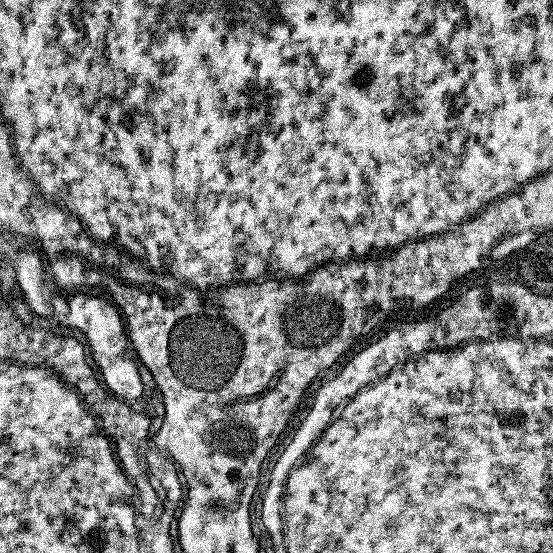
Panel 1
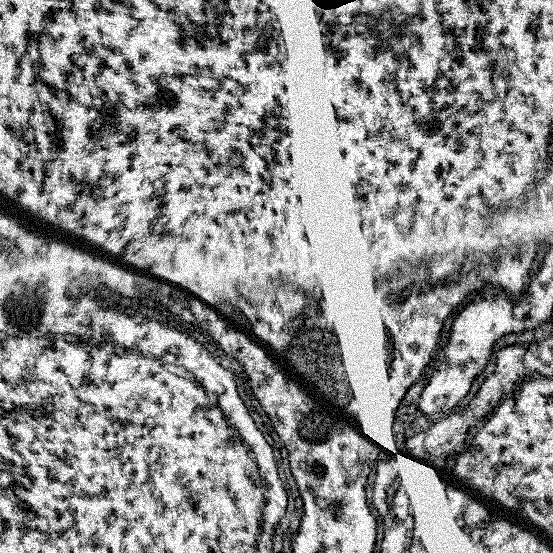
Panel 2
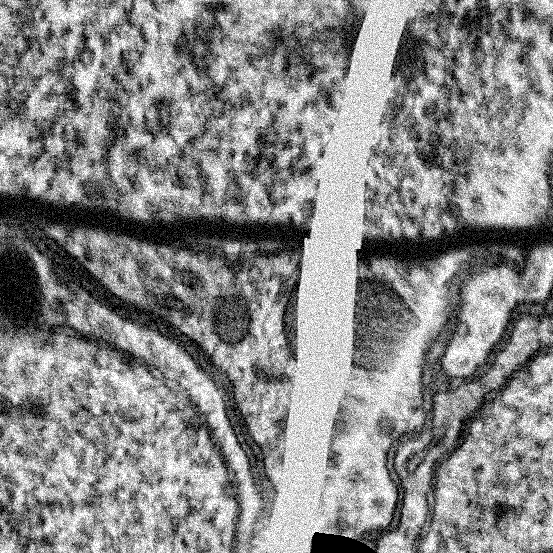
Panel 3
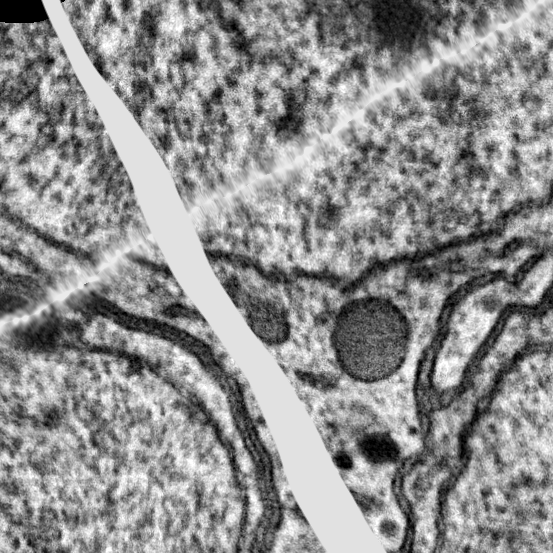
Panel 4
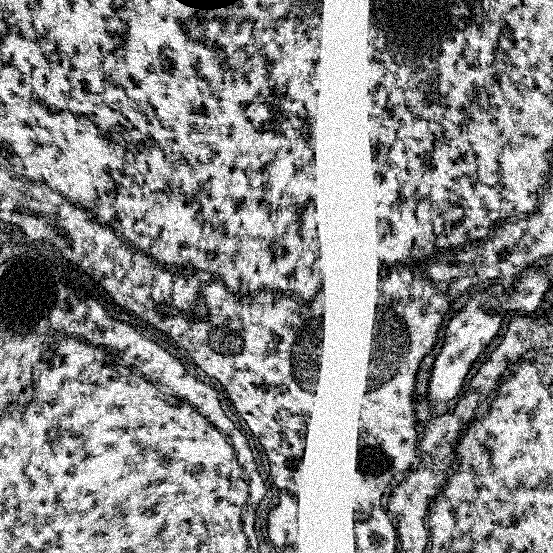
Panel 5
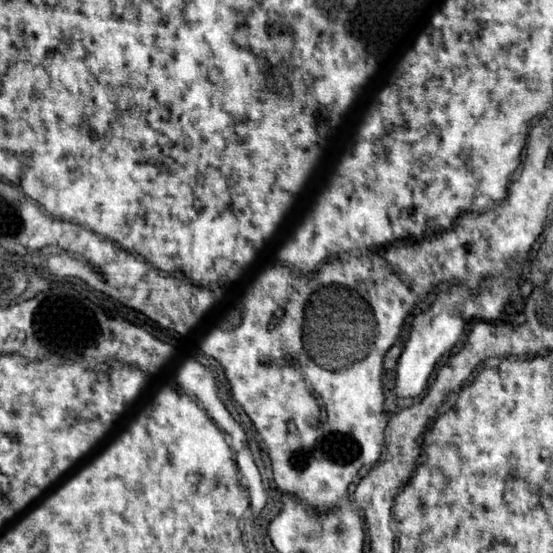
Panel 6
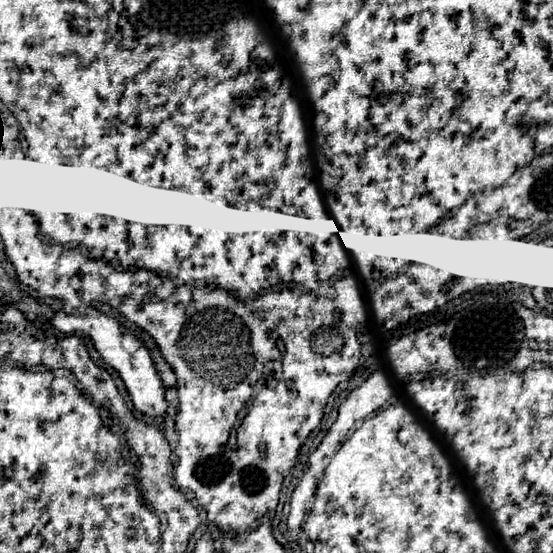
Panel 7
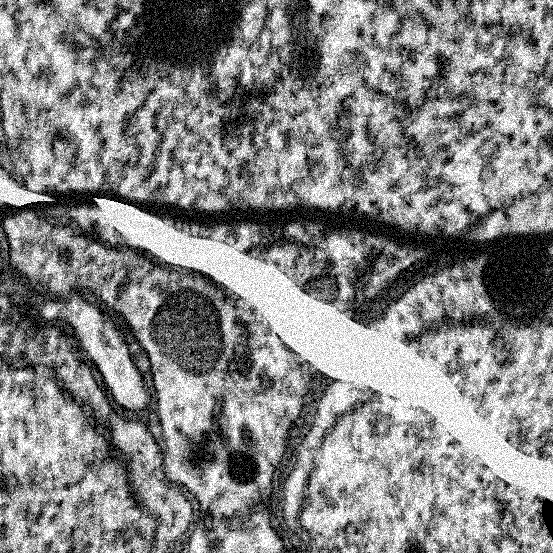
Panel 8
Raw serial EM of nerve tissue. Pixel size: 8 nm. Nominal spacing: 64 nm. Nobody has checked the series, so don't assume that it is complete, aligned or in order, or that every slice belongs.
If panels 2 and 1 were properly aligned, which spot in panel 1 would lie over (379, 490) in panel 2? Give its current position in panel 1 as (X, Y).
(174, 490)

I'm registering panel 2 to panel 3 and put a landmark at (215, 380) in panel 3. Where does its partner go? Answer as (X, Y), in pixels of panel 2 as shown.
(221, 364)

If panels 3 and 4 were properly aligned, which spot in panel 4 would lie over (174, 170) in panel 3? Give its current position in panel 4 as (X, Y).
(200, 126)

